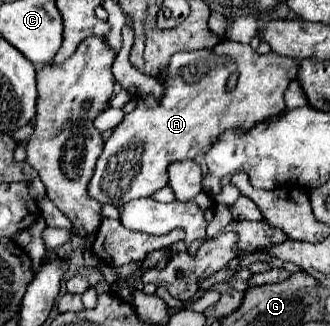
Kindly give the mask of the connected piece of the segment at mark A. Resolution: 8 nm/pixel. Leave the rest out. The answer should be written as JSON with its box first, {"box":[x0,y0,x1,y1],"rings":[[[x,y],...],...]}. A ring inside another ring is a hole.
{"box":[89,40,299,206],"rings":[[[221,40],[213,48],[195,50],[195,52],[179,52],[169,60],[169,66],[161,74],[163,82],[163,98],[155,98],[151,94],[135,96],[137,108],[129,112],[121,124],[115,126],[113,136],[105,142],[103,154],[97,160],[97,168],[89,182],[89,196],[101,204],[123,206],[129,200],[151,196],[155,190],[167,186],[167,166],[175,160],[193,160],[199,150],[207,150],[207,146],[215,140],[215,136],[223,134],[229,128],[251,128],[253,122],[275,116],[285,110],[283,92],[289,82],[297,78],[299,62],[287,56],[279,56],[275,52],[259,54],[247,44]],[[231,74],[237,74],[237,86],[227,90],[227,80]]]}

